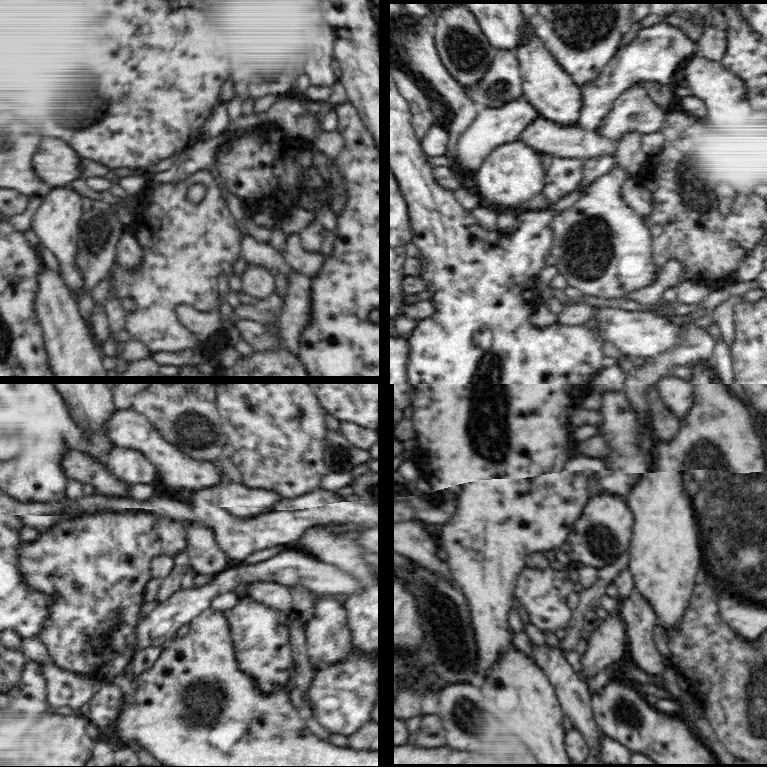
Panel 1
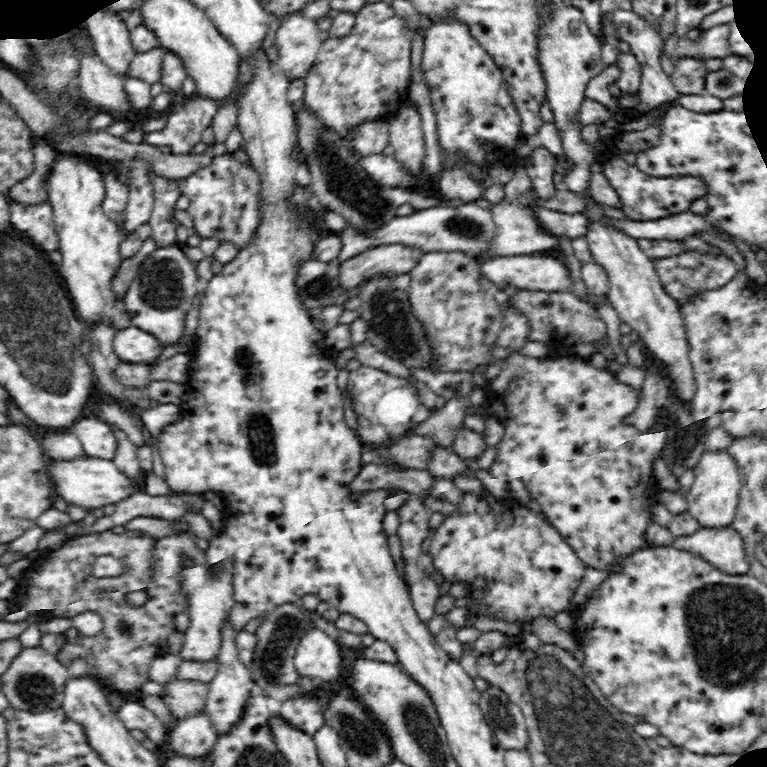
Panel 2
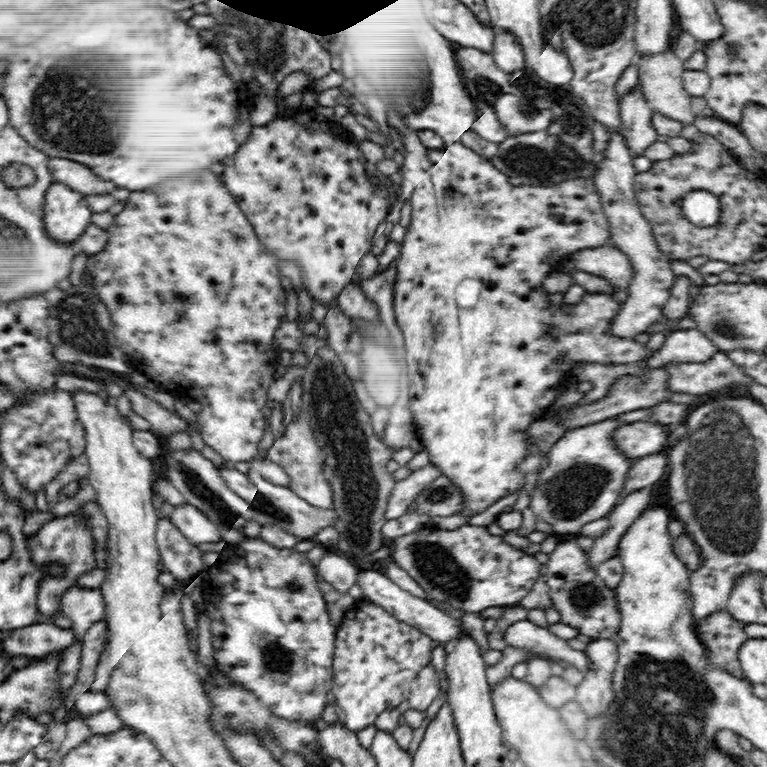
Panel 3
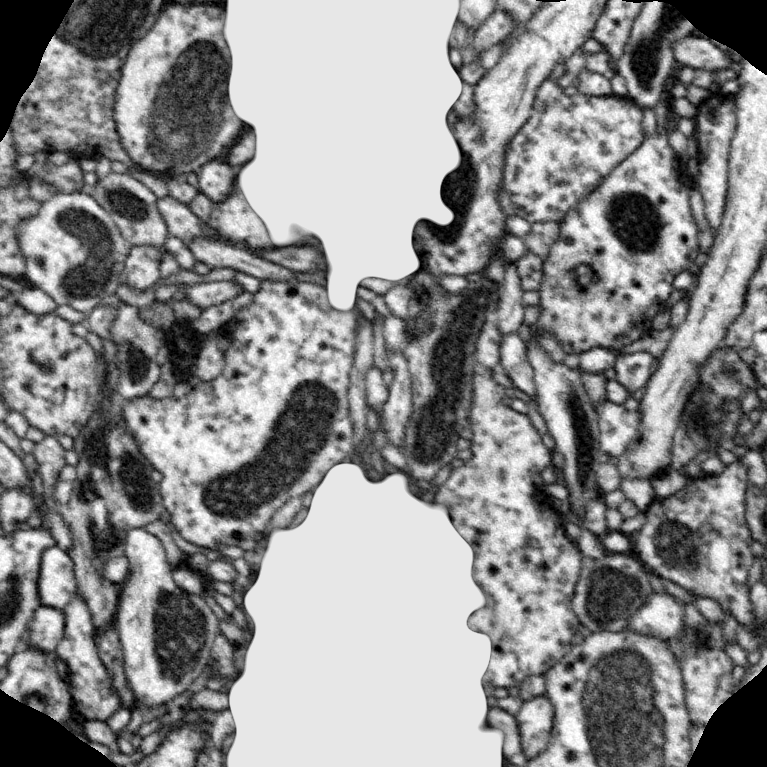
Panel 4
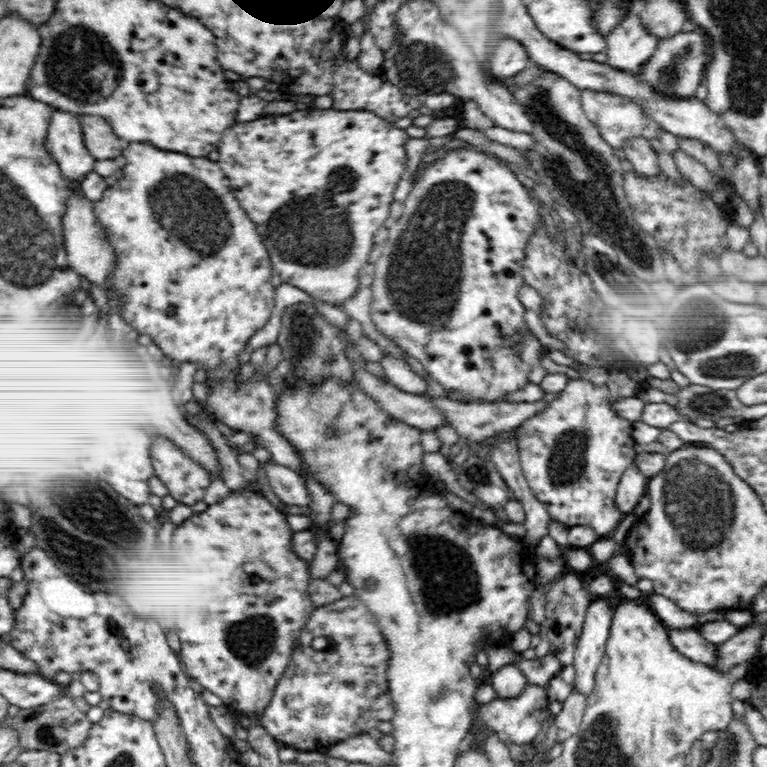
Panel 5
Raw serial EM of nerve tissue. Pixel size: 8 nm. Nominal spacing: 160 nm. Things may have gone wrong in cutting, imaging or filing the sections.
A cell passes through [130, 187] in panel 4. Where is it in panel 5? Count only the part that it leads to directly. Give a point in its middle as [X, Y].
[695, 401]

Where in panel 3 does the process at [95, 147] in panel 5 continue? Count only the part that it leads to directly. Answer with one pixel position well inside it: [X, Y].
[75, 176]

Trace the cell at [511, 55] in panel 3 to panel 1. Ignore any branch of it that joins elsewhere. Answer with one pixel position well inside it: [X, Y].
[503, 84]

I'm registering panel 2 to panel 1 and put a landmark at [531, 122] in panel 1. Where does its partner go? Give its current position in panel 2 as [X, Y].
[293, 689]

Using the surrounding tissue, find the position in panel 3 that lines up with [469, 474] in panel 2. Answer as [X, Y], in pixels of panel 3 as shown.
[302, 298]

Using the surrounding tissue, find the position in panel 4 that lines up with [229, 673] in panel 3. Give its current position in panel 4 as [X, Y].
[690, 233]

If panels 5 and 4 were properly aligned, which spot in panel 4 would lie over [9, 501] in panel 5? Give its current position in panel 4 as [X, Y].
[761, 461]

